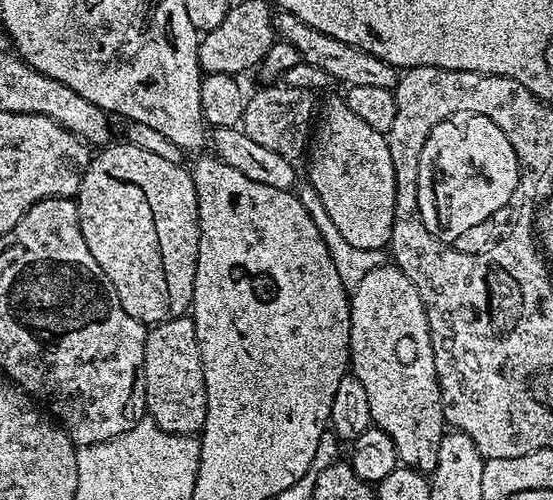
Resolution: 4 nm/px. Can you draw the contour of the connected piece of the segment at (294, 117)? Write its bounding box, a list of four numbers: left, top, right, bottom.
[241,84,317,160]

